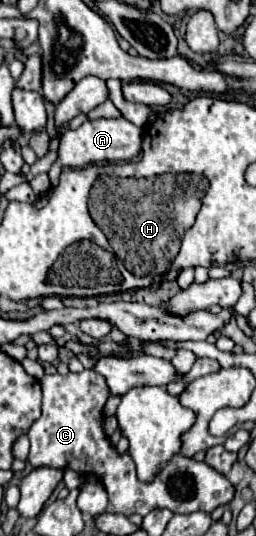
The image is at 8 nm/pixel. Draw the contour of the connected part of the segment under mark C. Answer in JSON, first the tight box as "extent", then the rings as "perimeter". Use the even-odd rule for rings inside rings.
{"extent":[28,370,234,516],"perimeter":[[[84,370],[82,374],[52,374],[52,376],[44,376],[40,380],[42,384],[42,416],[30,426],[28,430],[28,438],[30,438],[30,456],[28,460],[32,462],[32,466],[52,466],[52,468],[60,468],[60,470],[76,470],[78,474],[94,474],[102,478],[102,484],[108,492],[110,504],[108,504],[108,512],[120,512],[124,516],[130,514],[140,514],[146,516],[152,510],[158,508],[168,508],[174,514],[192,514],[192,512],[212,512],[216,506],[224,506],[232,500],[234,496],[234,486],[214,468],[210,468],[206,462],[196,462],[194,458],[186,458],[182,454],[174,456],[172,462],[158,474],[158,478],[152,484],[144,484],[136,478],[136,468],[134,462],[130,458],[130,454],[126,452],[124,456],[120,456],[116,452],[116,448],[110,446],[108,436],[104,434],[104,404],[110,396],[108,386],[104,376],[100,376],[94,370]]]}

